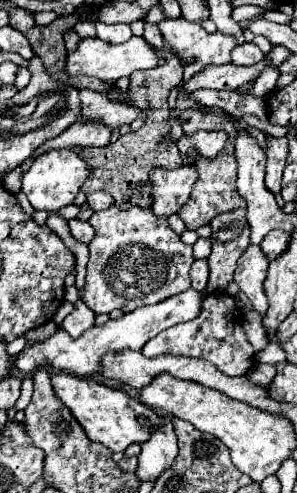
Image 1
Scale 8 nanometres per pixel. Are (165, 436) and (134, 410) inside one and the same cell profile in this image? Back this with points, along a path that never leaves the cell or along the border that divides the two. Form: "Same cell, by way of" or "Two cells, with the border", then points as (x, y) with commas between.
Two cells, with the border (140, 445), (149, 440), (153, 430), (164, 424), (163, 420), (165, 418)

